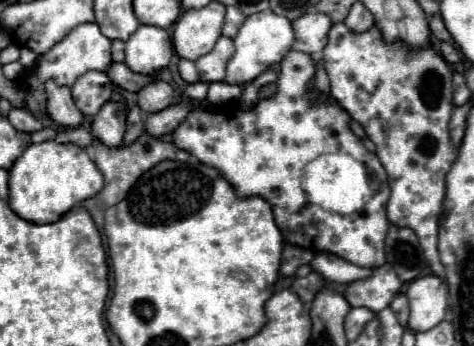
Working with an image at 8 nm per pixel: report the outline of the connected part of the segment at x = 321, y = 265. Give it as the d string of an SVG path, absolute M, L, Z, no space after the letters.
M315 254L311 268L335 284L351 284L357 280L365 280L373 274L373 268L361 268L357 264L341 260L335 254Z

